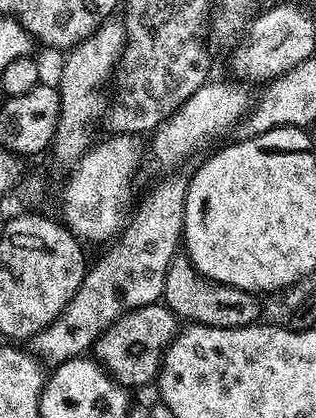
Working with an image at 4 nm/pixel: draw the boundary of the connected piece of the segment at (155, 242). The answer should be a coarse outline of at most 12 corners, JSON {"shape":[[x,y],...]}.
{"shape":[[182,179],[160,184],[30,348],[84,356],[163,297],[184,235]]}

